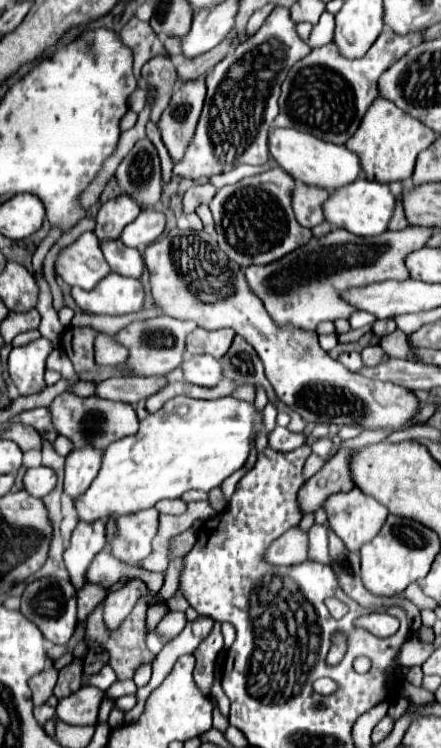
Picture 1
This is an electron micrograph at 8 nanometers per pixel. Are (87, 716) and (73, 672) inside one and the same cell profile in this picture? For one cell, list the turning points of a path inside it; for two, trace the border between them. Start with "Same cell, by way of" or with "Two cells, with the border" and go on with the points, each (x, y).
Two cells, with the border (59, 699), (64, 699), (68, 696), (71, 696), (72, 694), (74, 694), (74, 692), (77, 692), (81, 687), (83, 687), (84, 684)

